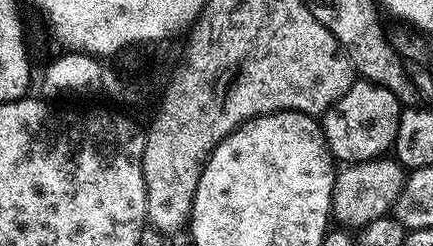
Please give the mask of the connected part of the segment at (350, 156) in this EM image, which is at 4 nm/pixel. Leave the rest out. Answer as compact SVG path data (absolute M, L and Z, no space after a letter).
M360 78L321 116L327 148L340 164L360 163L386 156L394 148L401 105L389 89Z

